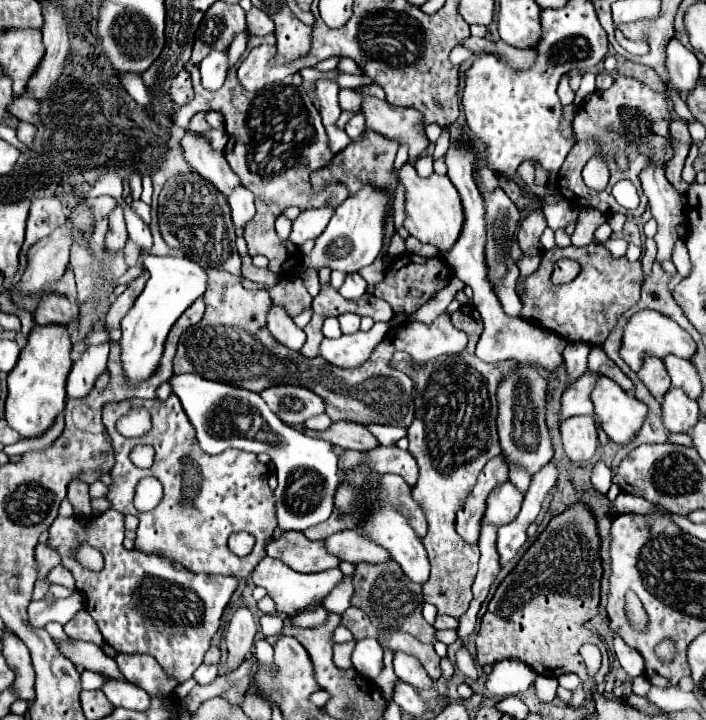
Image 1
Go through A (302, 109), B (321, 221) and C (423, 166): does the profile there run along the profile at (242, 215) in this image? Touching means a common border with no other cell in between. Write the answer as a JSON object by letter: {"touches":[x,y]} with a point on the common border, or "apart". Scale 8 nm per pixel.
{"A":{"touches":[254,202]},"B":"apart","C":"apart"}

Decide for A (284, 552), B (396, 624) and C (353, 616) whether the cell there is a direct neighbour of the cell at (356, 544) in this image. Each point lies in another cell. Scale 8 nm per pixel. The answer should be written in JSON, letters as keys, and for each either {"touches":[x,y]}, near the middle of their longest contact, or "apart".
{"A":{"touches":[330,552]},"B":{"touches":[373,564]},"C":"apart"}

